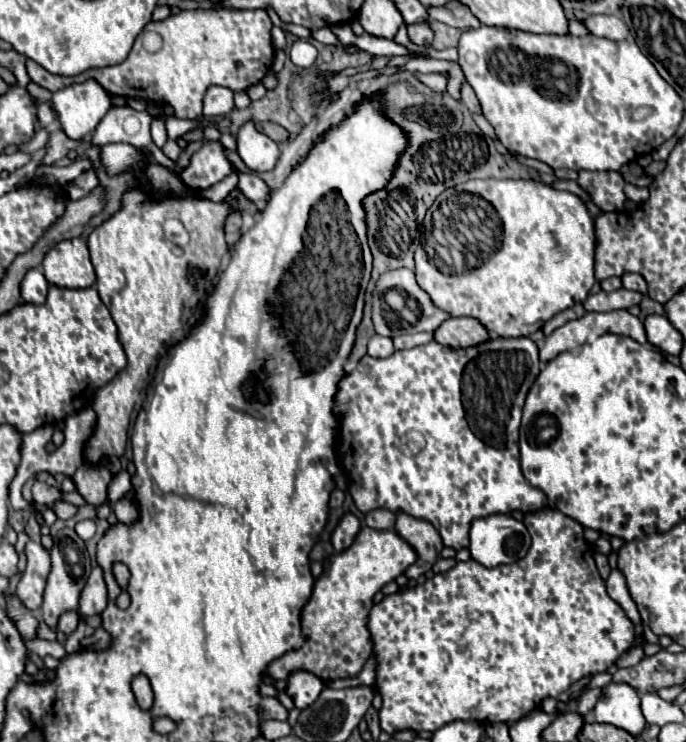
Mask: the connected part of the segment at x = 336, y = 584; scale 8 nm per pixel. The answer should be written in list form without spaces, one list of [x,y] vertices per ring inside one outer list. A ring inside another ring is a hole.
[[[363,526],[353,546],[333,556],[325,566],[323,576],[315,582],[311,600],[301,616],[303,634],[307,636],[305,644],[297,652],[287,652],[271,662],[267,668],[269,676],[275,680],[287,680],[299,670],[307,670],[323,682],[357,676],[373,654],[371,632],[367,630],[367,614],[371,612],[373,596],[385,584],[401,576],[415,560],[417,552],[395,530],[371,530]]]

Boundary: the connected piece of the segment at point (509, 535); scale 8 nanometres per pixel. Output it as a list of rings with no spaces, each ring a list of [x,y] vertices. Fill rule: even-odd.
[[[491,514],[477,518],[471,524],[469,536],[471,558],[485,568],[517,562],[527,554],[531,546],[527,528],[511,514]]]

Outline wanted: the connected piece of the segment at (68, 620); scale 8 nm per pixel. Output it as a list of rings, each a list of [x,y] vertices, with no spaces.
[[[71,610],[71,612],[59,616],[59,626],[57,626],[57,630],[59,630],[59,632],[65,632],[65,634],[69,636],[69,634],[77,628],[77,622],[79,622],[79,614],[77,614],[75,610]]]

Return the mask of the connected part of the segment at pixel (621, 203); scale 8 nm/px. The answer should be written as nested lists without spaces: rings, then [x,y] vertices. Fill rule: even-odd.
[[[581,170],[577,182],[603,212],[623,212],[625,210],[625,204],[627,204],[627,196],[623,192],[625,180],[621,178],[619,172]]]

